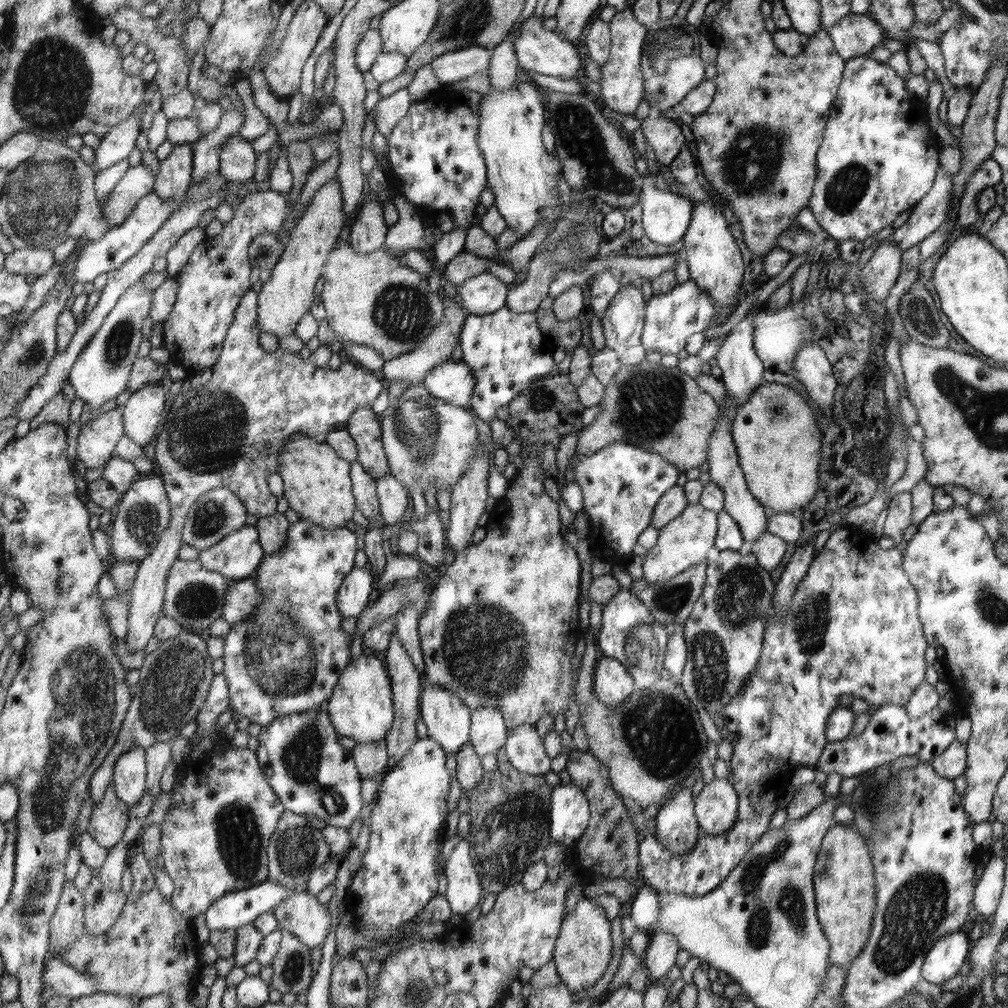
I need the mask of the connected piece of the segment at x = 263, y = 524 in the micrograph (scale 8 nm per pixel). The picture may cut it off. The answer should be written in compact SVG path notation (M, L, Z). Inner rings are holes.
M275 512L274 515L266 517L258 516L255 528L259 530L259 543L267 554L274 554L283 548L288 541L288 527L290 522L284 513Z

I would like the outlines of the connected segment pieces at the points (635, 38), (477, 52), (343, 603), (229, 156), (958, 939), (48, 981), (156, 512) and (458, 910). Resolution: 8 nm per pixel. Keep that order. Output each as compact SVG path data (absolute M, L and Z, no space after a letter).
M631 8L616 12L616 15L609 21L611 42L608 54L610 54L610 59L600 66L603 75L600 76L601 81L598 82L601 86L599 94L608 108L623 115L633 115L638 104L646 97L641 67L648 29L636 21L635 12Z
M472 46L472 48L444 54L432 60L429 66L441 84L446 85L486 71L490 60L490 49Z
M368 566L353 568L339 590L338 610L343 618L359 617L369 605L372 590L377 587L376 576Z
M239 135L225 140L219 152L219 174L231 185L252 180L255 172L256 153L252 141Z
M966 929L944 936L942 939L936 941L931 951L928 952L926 960L924 960L922 969L923 980L941 986L944 982L957 976L960 968L967 963L971 944L972 940Z
M59 958L48 960L44 968L44 988L50 987L53 994L70 998L88 996L98 992L98 981L92 975L82 975Z
M154 470L148 474L138 473L132 487L120 494L118 514L112 522L109 550L114 554L115 560L140 562L145 559L159 545L158 540L162 539L160 534L167 531L170 520L171 505L162 479Z
M469 835L466 839L460 837L446 865L448 886L445 896L454 915L468 914L484 899L486 891L482 888L473 861Z

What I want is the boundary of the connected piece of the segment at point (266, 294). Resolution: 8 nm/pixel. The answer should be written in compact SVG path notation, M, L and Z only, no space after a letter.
M336 175L314 193L302 217L284 241L285 247L280 261L262 285L259 308L260 332L273 334L278 339L294 334L298 322L302 320L302 316L308 314L314 302L316 280L322 274L322 266L326 266L327 257L333 251L344 221L347 219L343 213L343 193Z

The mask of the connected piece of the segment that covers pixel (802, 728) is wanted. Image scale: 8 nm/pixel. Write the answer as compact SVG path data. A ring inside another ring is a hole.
M840 527L832 529L832 534L826 544L824 544L823 549L814 556L807 573L804 575L802 582L799 582L798 589L792 597L792 603L790 603L790 609L786 611L785 616L776 611L776 602L772 602L770 605L768 630L765 631L764 636L764 647L763 652L761 652L761 658L759 659L759 664L757 665L757 670L753 672L751 678L745 682L743 690L739 692L739 695L731 700L731 703L724 708L723 719L726 723L726 727L738 741L732 743L734 746L733 757L730 759L729 767L731 774L731 783L736 788L740 796L740 807L739 807L739 818L737 822L733 824L733 828L725 834L705 834L703 831L696 844L685 850L683 854L671 854L671 852L663 847L663 844L657 838L655 838L655 819L648 820L646 822L646 837L641 840L640 843L640 860L641 860L641 876L646 884L650 885L652 888L656 889L659 893L675 892L675 893L686 893L688 896L704 896L711 893L719 886L720 883L724 882L731 872L735 870L741 860L748 851L751 850L753 844L755 844L766 832L769 830L770 818L772 814L778 810L776 802L782 798L782 794L786 791L784 786L788 784L788 780L791 780L790 770L796 768L800 765L814 767L818 762L818 756L820 752L826 748L828 740L826 740L826 730L828 725L826 720L830 720L830 716L836 707L840 706L838 704L838 698L842 694L852 694L854 698L863 698L870 705L876 704L881 706L888 704L895 704L896 706L906 706L909 703L911 695L924 683L924 672L926 668L931 668L929 664L926 664L924 660L924 650L928 648L929 644L924 638L923 626L918 614L918 598L916 590L913 588L913 584L910 582L906 571L903 569L903 557L895 547L890 550L880 548L876 538L871 535L860 534L857 527Z

